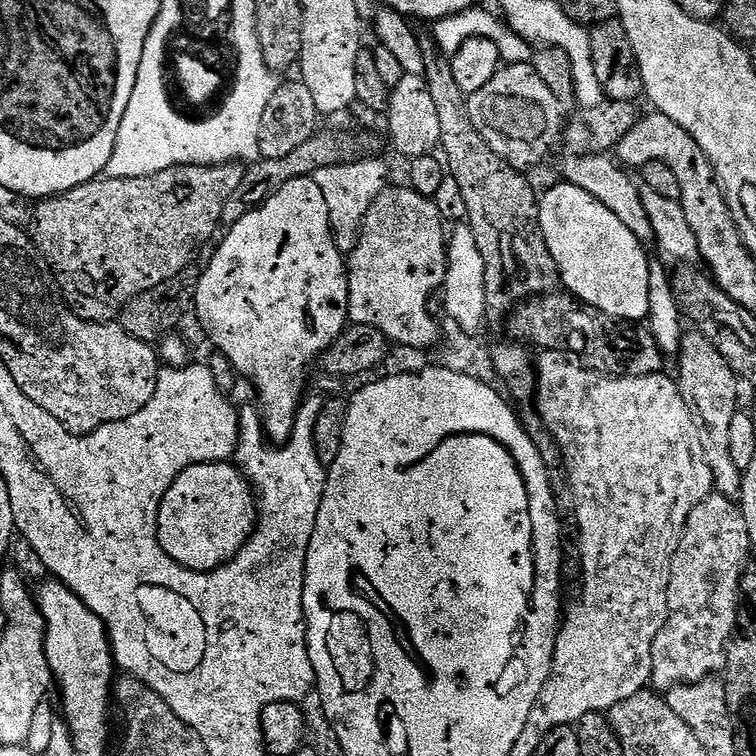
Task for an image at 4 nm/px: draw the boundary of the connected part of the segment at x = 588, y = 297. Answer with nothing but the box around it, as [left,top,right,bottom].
[539,182,650,322]

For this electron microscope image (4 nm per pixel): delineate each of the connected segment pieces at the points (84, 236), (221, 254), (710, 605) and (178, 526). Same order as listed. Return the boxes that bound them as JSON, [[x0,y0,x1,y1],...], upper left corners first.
[[30,162,246,324],[194,176,349,446],[651,494,752,690],[158,463,256,572]]

